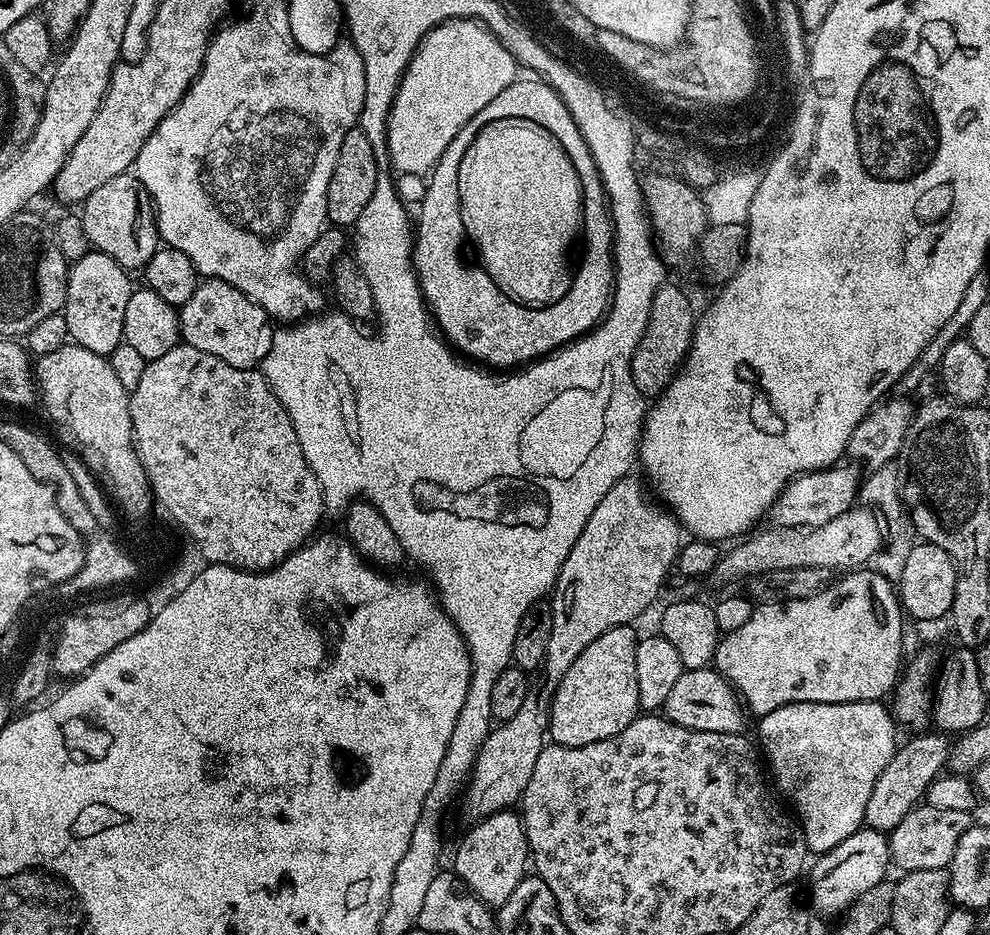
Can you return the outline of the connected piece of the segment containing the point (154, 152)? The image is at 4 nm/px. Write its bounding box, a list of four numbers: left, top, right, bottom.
[134,14,366,322]

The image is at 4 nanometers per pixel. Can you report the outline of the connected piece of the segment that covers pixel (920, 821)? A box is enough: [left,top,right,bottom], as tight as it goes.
[887,806,974,874]

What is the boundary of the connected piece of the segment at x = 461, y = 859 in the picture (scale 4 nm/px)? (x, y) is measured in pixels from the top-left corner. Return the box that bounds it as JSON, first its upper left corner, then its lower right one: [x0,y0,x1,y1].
[454,810,530,910]

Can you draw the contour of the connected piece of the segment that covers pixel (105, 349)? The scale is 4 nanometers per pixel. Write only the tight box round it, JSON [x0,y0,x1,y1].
[62,250,134,357]

